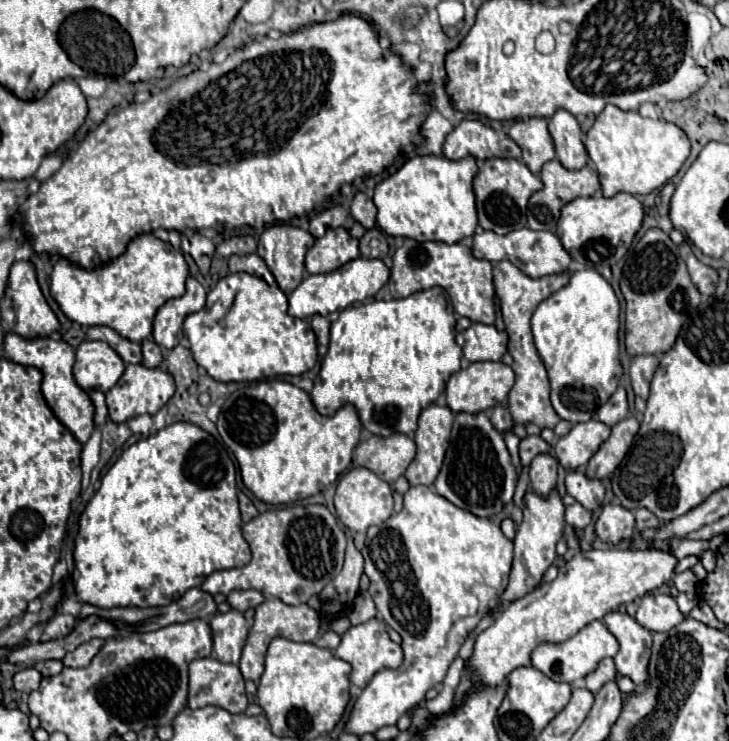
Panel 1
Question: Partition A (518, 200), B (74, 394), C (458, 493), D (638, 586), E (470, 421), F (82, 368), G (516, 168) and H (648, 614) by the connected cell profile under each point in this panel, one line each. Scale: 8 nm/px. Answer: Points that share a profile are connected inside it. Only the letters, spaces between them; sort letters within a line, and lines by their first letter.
A G
B
C E
D
F
H

